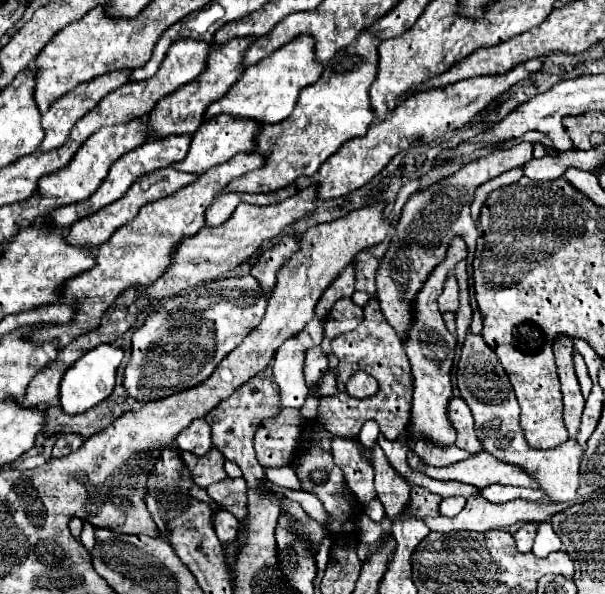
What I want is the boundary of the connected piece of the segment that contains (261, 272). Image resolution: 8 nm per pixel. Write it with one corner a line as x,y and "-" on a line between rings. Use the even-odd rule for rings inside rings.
283,237
279,245
275,245
271,251
265,251
259,257
255,267
251,269
251,275
259,277
259,283
265,291
273,291
277,283
277,271
281,269
283,261
291,257
293,251
297,251
297,247
299,247
299,237

